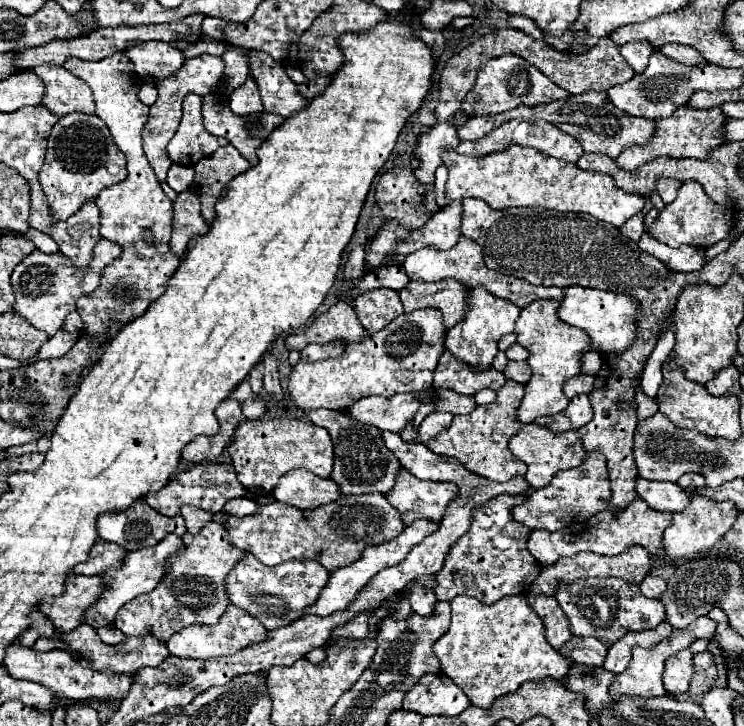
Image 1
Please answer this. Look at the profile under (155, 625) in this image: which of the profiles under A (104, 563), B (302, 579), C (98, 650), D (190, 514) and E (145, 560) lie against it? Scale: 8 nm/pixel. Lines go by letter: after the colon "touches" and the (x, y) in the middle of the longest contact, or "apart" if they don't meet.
A: apart
B: touches (226, 579)
C: touches (146, 637)
D: touches (199, 529)
E: touches (156, 584)

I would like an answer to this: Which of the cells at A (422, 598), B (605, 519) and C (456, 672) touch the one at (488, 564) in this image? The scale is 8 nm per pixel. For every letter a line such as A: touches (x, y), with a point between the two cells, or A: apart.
A: touches (436, 595)
B: touches (530, 552)
C: touches (485, 602)

